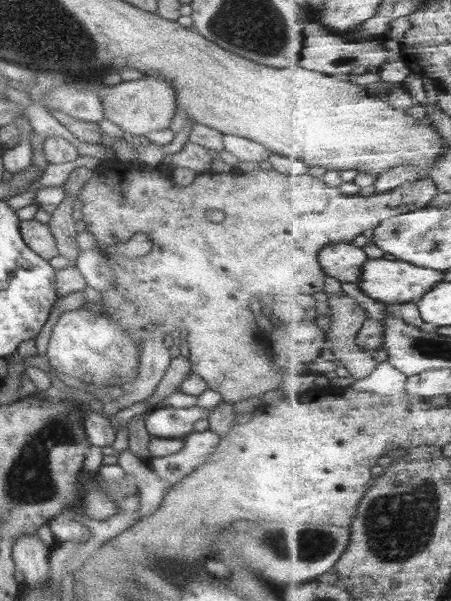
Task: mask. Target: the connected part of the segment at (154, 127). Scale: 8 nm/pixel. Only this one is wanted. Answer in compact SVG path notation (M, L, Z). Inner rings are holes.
M145 75L142 79L121 81L116 85L98 90L103 116L133 136L146 136L150 132L165 130L177 114L176 92L170 82Z

